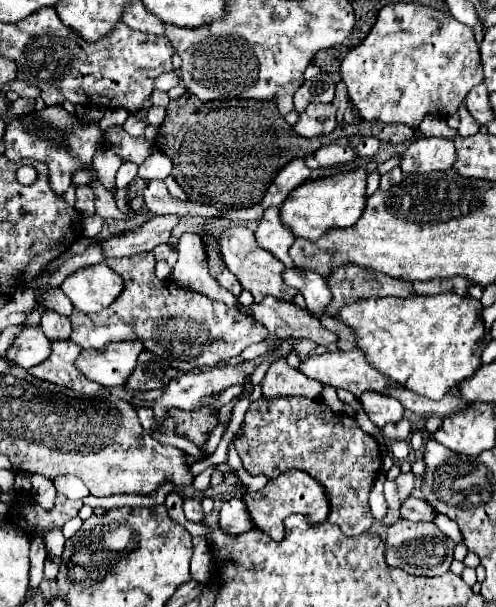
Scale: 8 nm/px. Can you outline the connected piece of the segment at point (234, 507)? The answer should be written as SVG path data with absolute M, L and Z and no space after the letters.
M240 496L230 498L228 502L222 504L220 508L220 530L228 536L238 536L248 530L258 530L256 524L252 522L246 502Z

